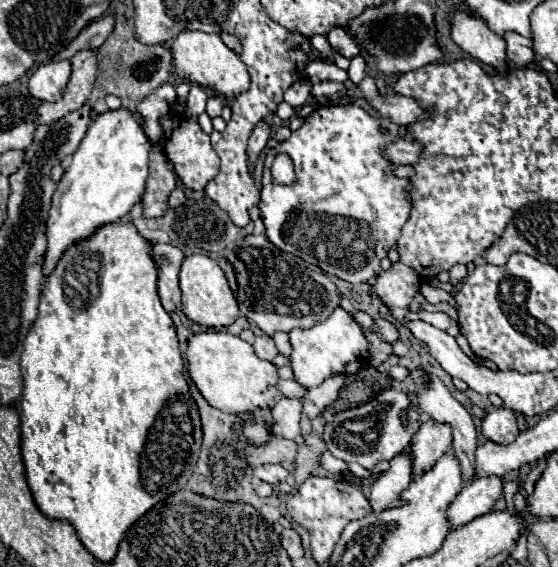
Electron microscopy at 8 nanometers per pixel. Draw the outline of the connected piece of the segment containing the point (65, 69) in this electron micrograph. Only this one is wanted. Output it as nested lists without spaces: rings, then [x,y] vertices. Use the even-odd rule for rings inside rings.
[[[67,60],[43,64],[29,78],[29,94],[43,102],[57,102],[63,96],[69,76],[71,64]]]

